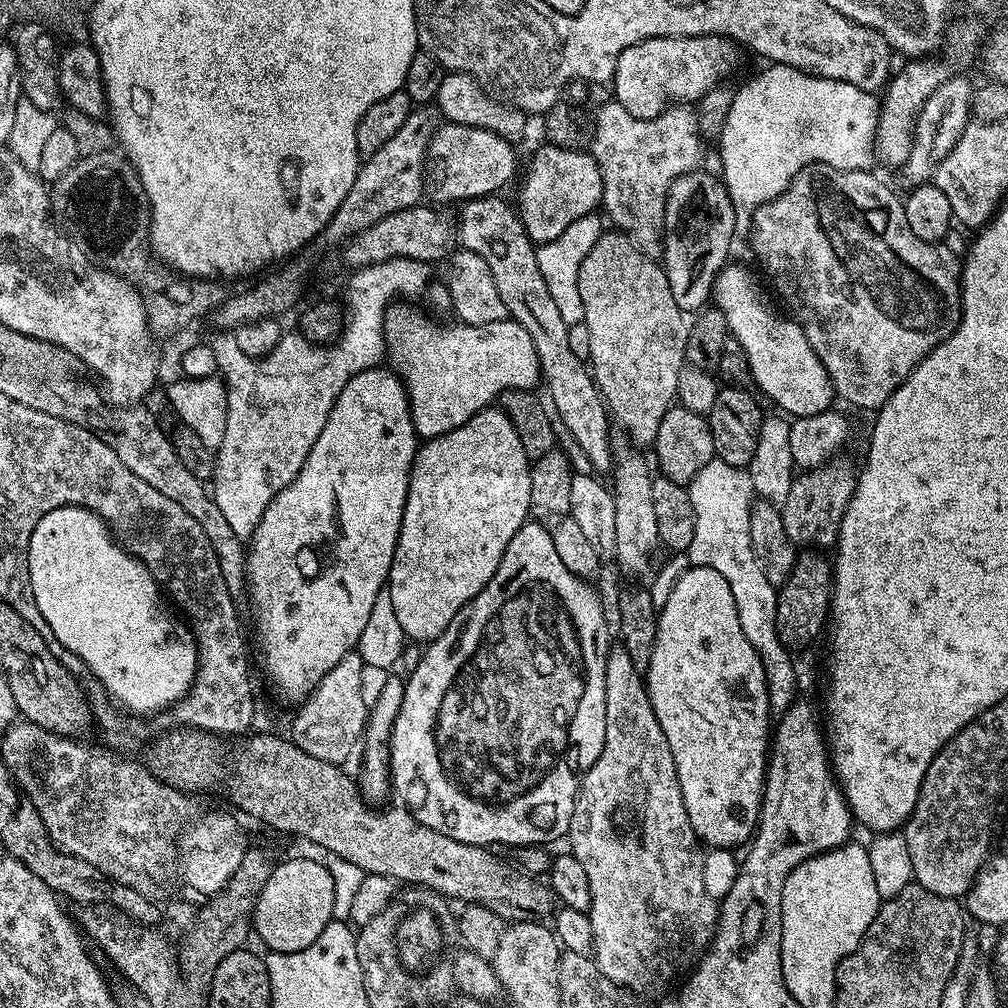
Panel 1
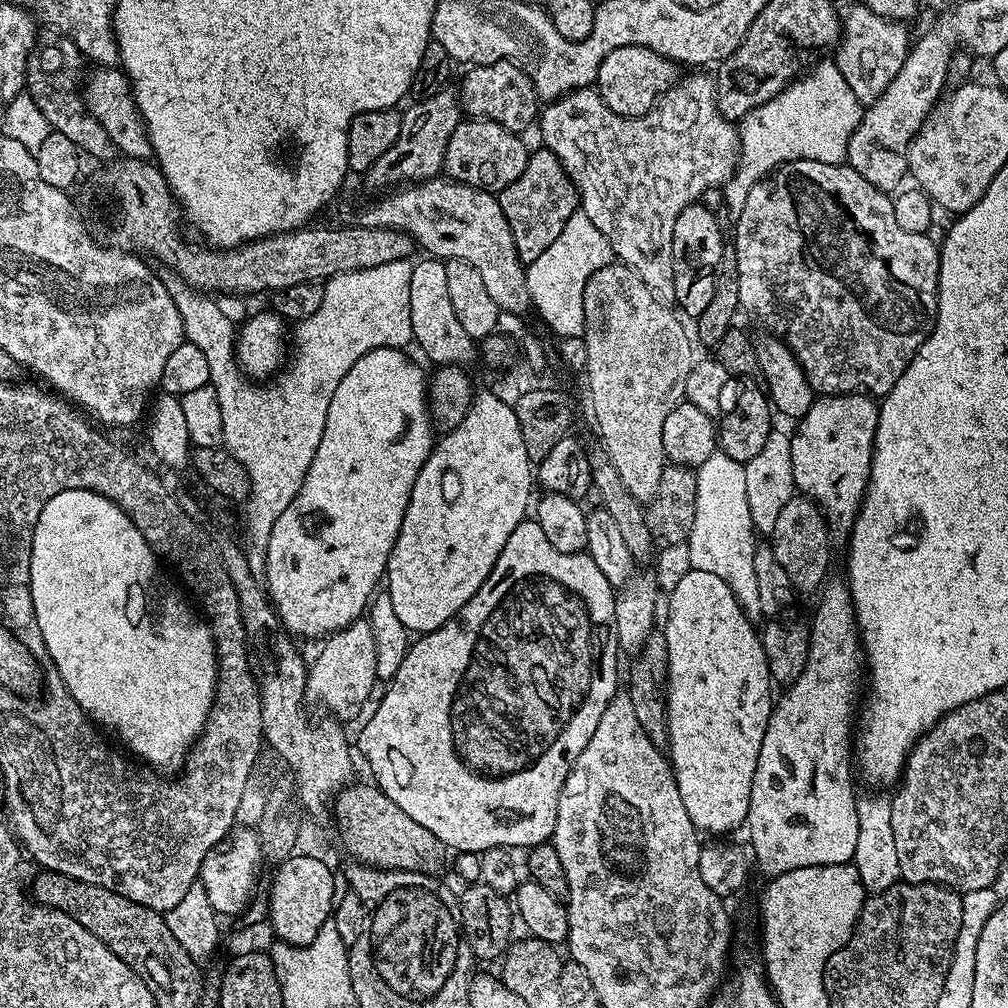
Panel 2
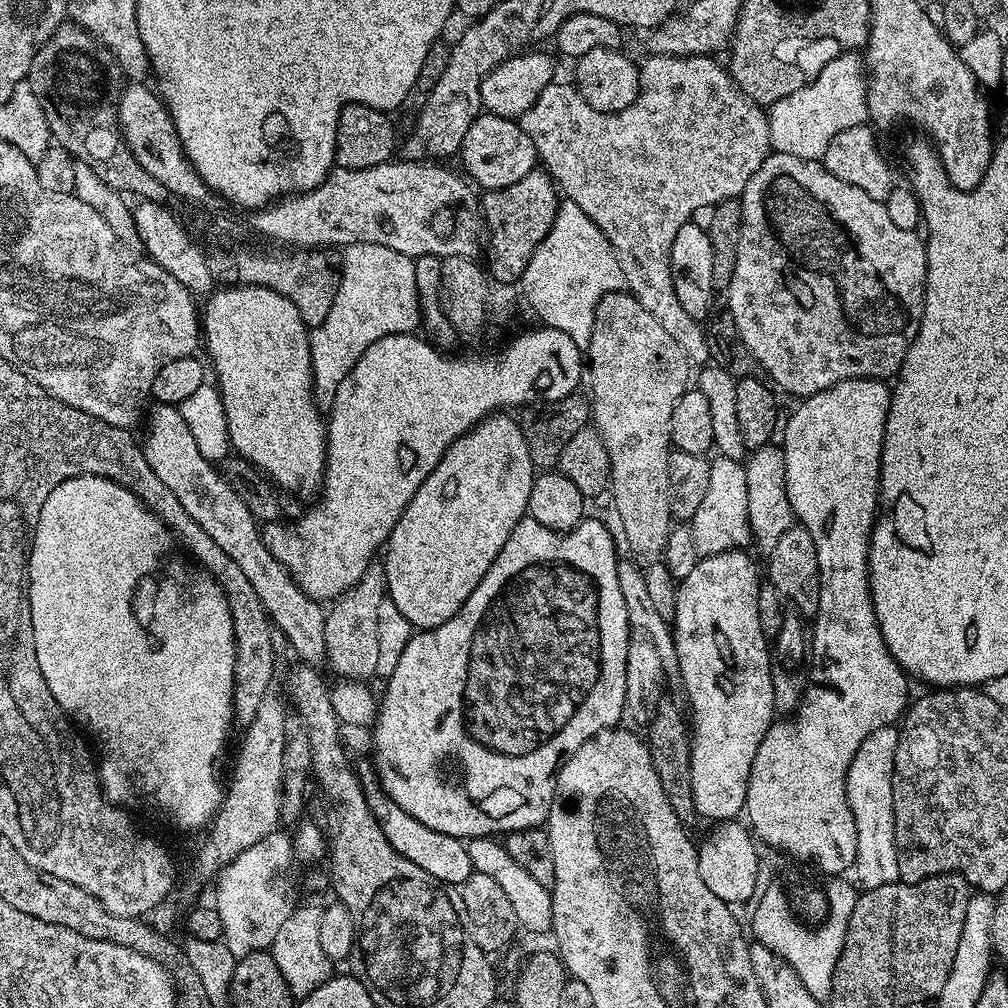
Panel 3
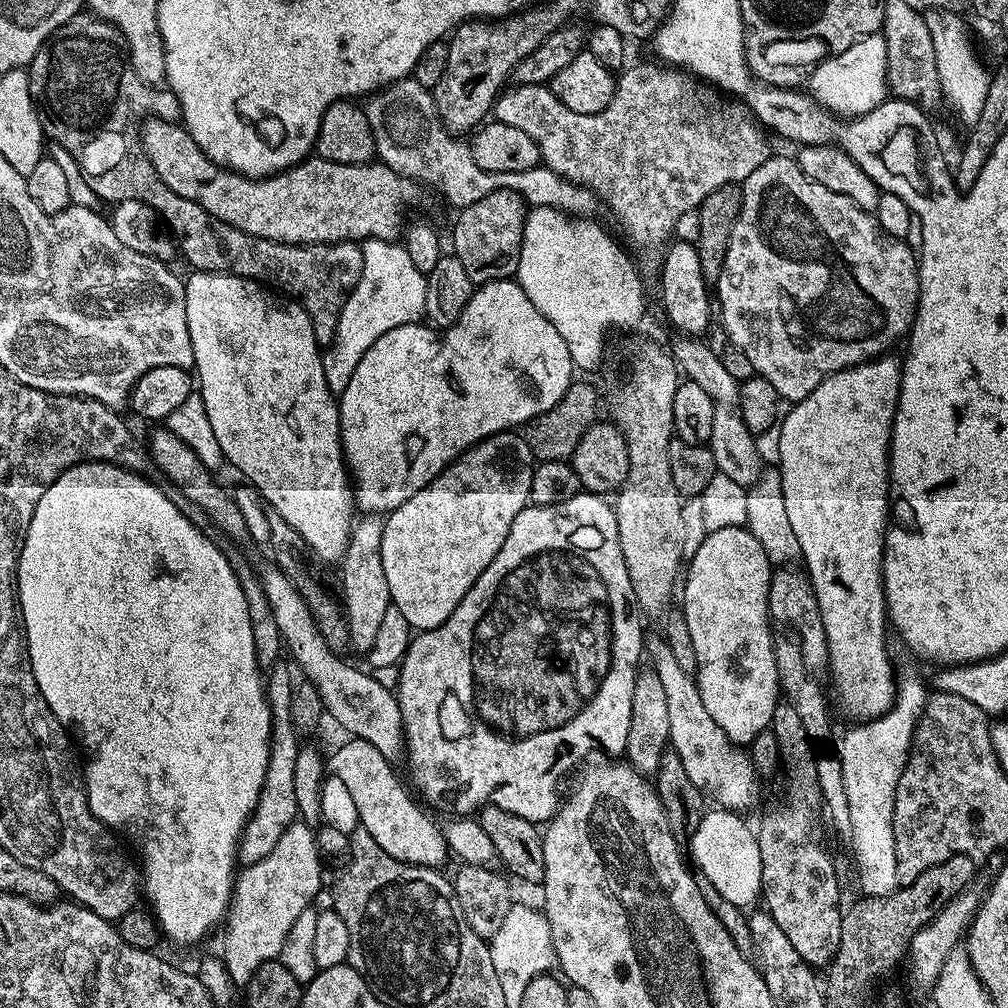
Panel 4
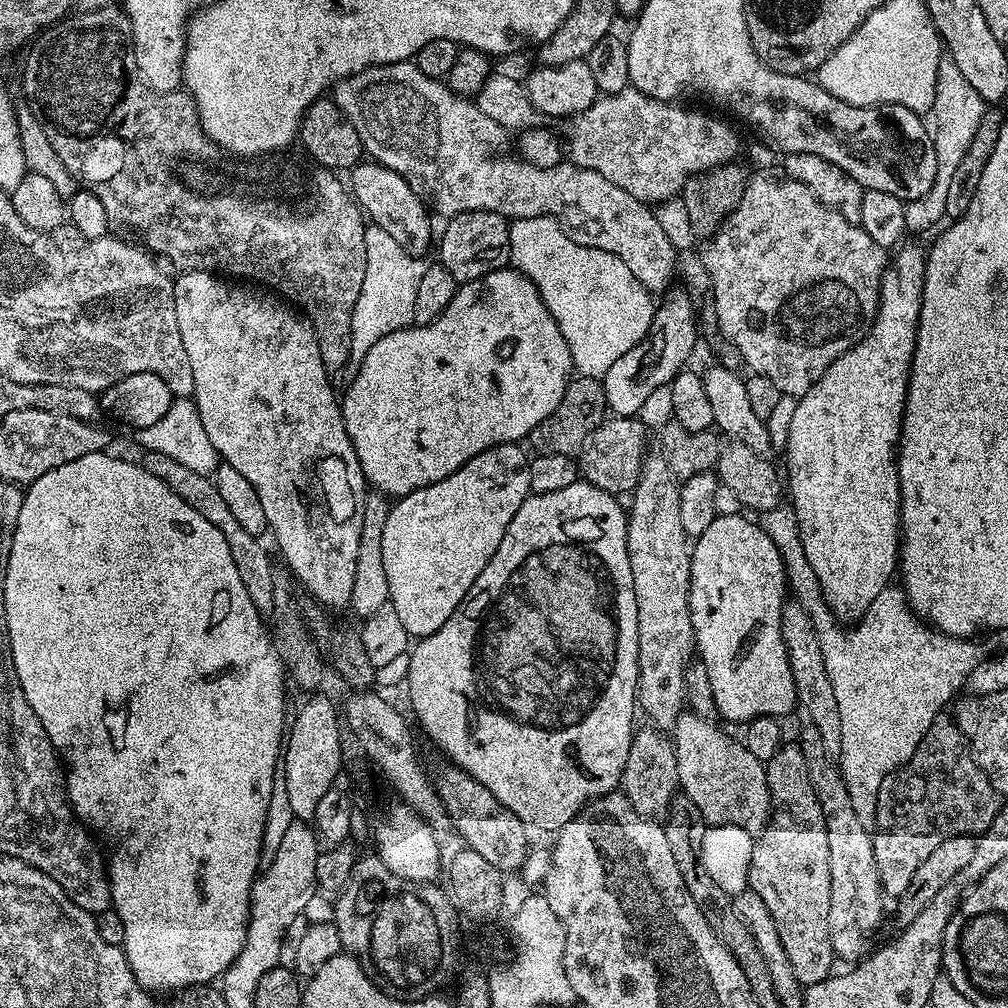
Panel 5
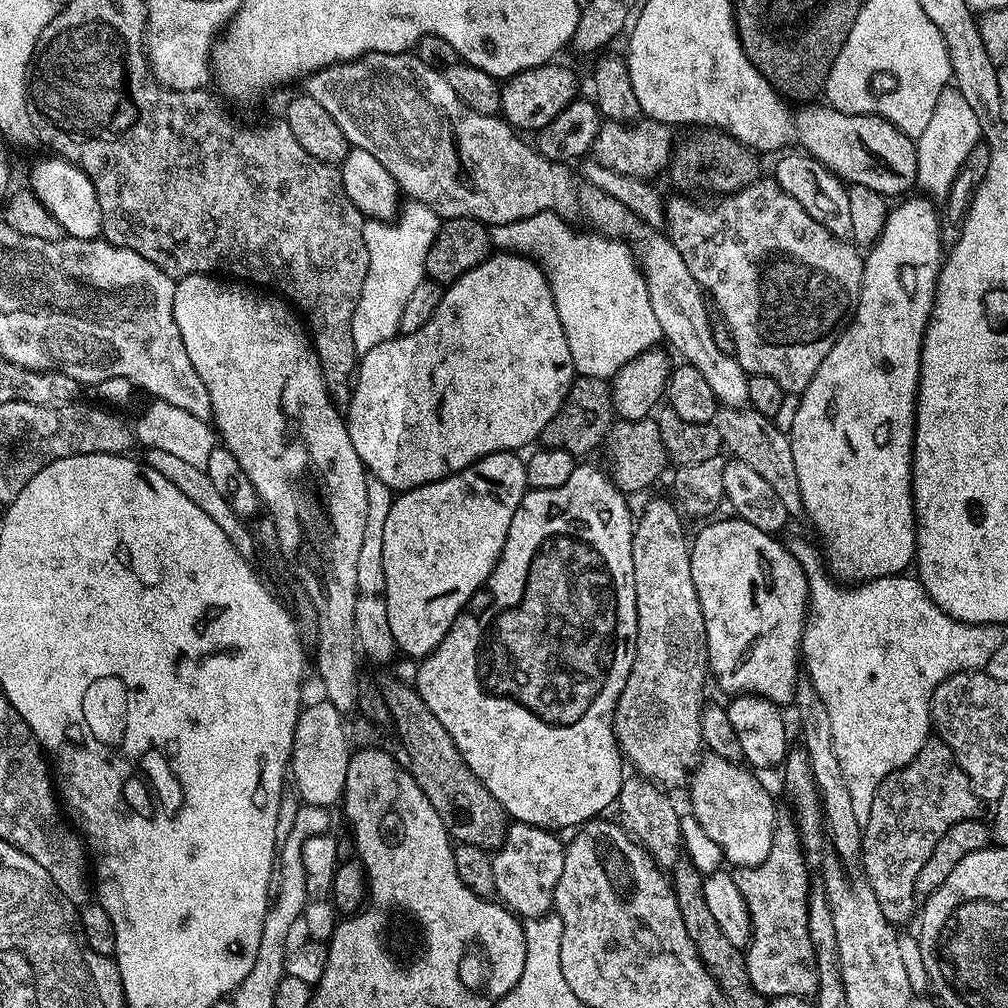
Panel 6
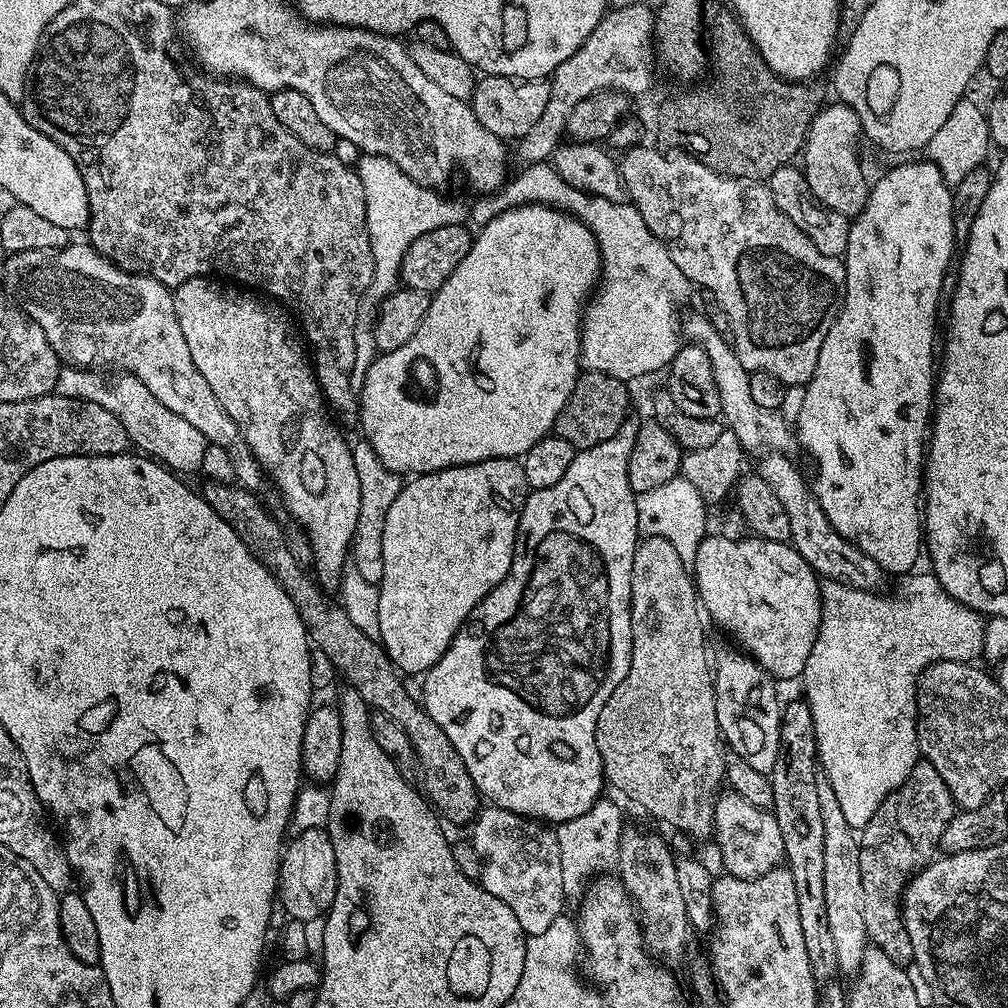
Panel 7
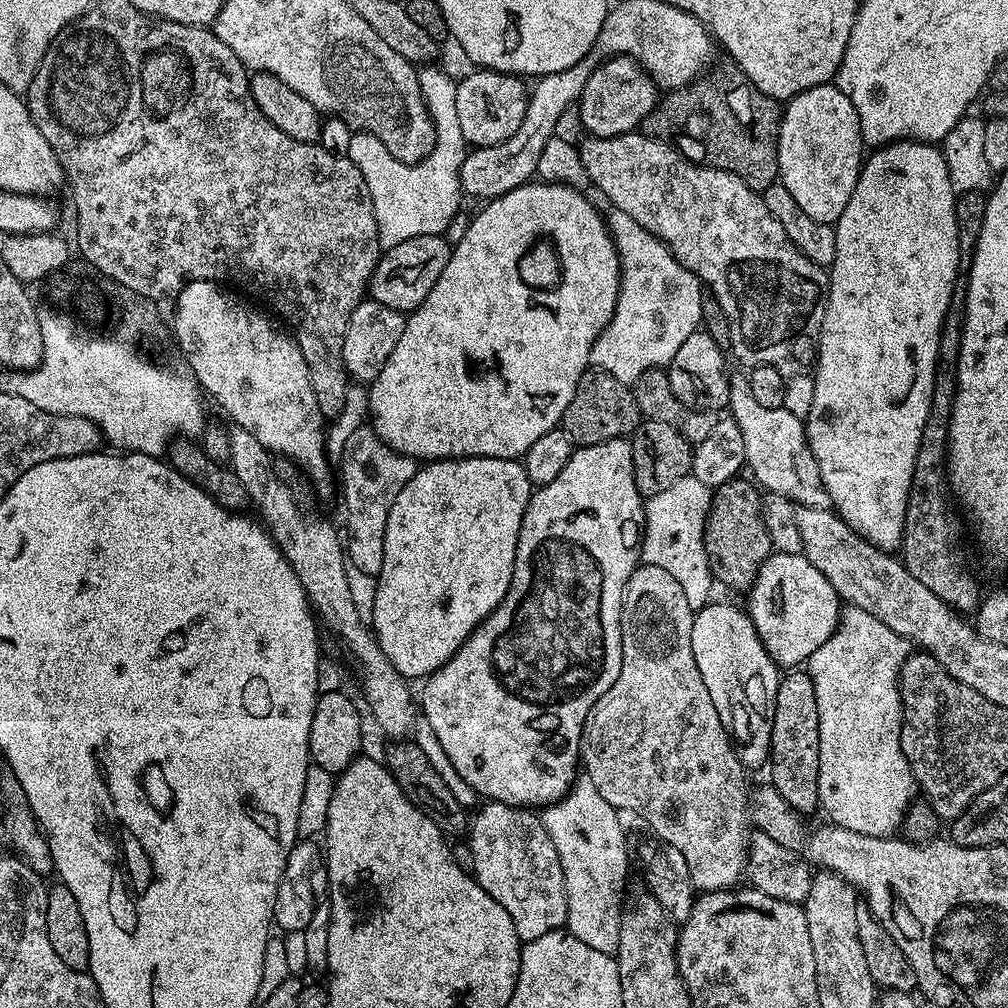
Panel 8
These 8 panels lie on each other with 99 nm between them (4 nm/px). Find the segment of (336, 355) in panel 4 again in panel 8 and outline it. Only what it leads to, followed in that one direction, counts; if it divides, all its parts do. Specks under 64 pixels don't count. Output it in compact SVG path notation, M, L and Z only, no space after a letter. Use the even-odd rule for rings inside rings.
M437 66L419 69L420 89L436 126L436 144L424 160L407 164L390 154L378 138L369 132L353 131L350 138L348 159L362 170L370 198L374 206L374 218L378 222L378 238L381 249L387 250L406 242L406 238L418 238L427 232L447 233L450 222L462 210L460 167L466 155L462 126L458 126L458 110L454 106L457 81L451 80Z

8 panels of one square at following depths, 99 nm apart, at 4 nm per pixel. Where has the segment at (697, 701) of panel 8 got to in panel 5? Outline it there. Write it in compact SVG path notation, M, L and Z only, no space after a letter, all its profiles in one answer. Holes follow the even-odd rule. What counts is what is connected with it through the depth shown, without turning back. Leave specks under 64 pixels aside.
M662 454L645 455L642 474L636 489L630 493L632 508L627 509L628 553L630 554L630 574L634 578L634 594L638 602L638 666L640 680L636 683L636 699L641 713L649 716L657 729L668 730L680 717L685 707L684 668L694 652L692 623L690 622L690 570L692 550L690 537L682 530L682 518L678 511L680 489L672 475L668 460Z

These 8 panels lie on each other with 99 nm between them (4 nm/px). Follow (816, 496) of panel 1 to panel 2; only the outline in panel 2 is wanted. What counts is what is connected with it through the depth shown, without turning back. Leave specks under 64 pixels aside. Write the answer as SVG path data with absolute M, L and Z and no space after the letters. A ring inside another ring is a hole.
M793 495L792 500L786 502L782 514L778 514L778 522L774 522L770 543L774 556L778 558L778 564L782 566L782 570L786 570L797 591L812 592L825 583L828 563L832 560L834 540L828 531L828 522L820 505L807 496Z

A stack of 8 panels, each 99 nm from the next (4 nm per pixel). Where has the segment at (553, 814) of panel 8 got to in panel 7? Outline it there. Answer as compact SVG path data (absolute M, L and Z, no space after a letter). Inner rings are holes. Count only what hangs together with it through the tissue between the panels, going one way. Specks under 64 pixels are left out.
M607 798L596 801L594 806L566 823L555 827L560 848L563 892L565 897L578 898L583 895L590 879L609 871L619 863L621 838L626 828L618 805Z

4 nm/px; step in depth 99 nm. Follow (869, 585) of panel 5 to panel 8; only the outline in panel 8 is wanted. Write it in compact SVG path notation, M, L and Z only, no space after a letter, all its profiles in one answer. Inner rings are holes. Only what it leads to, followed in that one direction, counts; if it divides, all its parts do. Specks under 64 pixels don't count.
M895 140L893 144L881 144L876 152L865 159L854 194L842 210L842 218L835 222L836 249L834 262L828 272L828 305L822 318L820 347L814 365L814 402L810 405L804 429L808 435L808 445L818 462L822 474L824 489L828 491L831 507L836 515L847 522L851 528L876 548L883 552L895 553L904 541L904 523L906 522L906 502L914 478L914 462L918 458L918 442L922 442L922 426L930 414L932 391L936 381L936 365L940 359L940 331L950 306L952 291L957 276L961 275L960 243L958 226L954 222L954 206L957 192L950 182L950 170L946 166L943 151L935 143L922 140Z

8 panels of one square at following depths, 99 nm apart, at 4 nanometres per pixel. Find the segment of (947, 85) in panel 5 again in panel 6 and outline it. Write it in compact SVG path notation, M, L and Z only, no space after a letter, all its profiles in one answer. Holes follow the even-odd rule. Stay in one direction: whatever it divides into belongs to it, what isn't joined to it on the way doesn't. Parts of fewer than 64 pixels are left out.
M955 86L944 88L938 98L938 106L934 106L934 114L930 114L930 122L926 122L926 130L922 130L922 134L914 140L916 184L924 187L923 191L929 197L948 197L950 186L954 186L954 178L958 178L962 162L966 162L970 150L974 150L981 140L977 115L969 103Z

